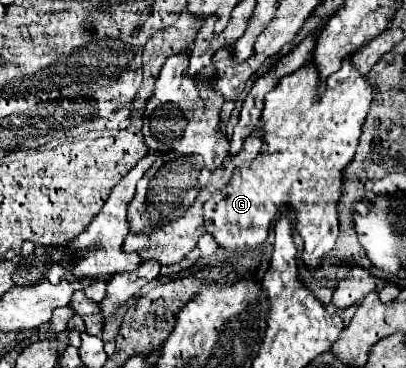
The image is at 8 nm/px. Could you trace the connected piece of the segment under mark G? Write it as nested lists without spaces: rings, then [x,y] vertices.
[[[345,60],[345,62],[343,62],[343,68],[327,78],[327,88],[325,88],[323,98],[317,98],[317,96],[315,96],[317,84],[319,84],[319,74],[315,72],[315,68],[305,66],[305,68],[297,70],[297,72],[293,72],[293,74],[285,76],[285,78],[279,82],[279,86],[265,96],[265,108],[263,108],[263,114],[261,114],[263,146],[261,146],[259,156],[255,158],[253,164],[243,164],[243,166],[239,166],[237,172],[235,172],[233,182],[231,182],[229,186],[221,188],[219,192],[215,192],[215,194],[205,202],[205,206],[203,206],[203,212],[205,212],[205,230],[207,230],[207,234],[211,234],[211,236],[215,238],[215,242],[217,242],[223,250],[249,250],[249,248],[261,246],[261,244],[267,240],[267,234],[269,234],[269,228],[271,228],[273,220],[277,220],[277,218],[279,218],[279,212],[283,212],[283,210],[295,212],[295,228],[297,228],[297,232],[299,232],[299,236],[303,238],[303,244],[305,244],[301,258],[303,258],[303,262],[307,264],[307,268],[309,268],[311,272],[315,272],[315,270],[319,268],[323,256],[333,250],[335,240],[337,240],[337,234],[339,234],[339,230],[337,230],[337,224],[339,224],[339,222],[337,222],[337,210],[335,210],[335,206],[337,206],[337,200],[339,200],[339,194],[341,194],[341,172],[343,172],[343,168],[351,162],[351,158],[355,156],[355,150],[357,150],[357,144],[359,144],[359,136],[361,136],[361,126],[363,126],[363,122],[365,122],[365,116],[367,116],[367,110],[369,110],[369,104],[371,104],[371,86],[369,86],[367,78],[365,78],[363,74],[359,74],[359,72],[351,66],[351,60]]]

